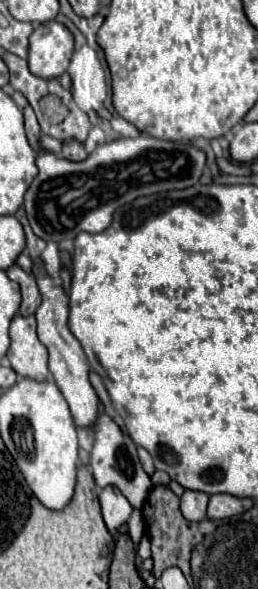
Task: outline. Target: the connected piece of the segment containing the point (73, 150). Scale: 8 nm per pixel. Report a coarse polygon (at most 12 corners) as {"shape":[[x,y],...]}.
{"shape":[[63,141],[63,157],[83,161],[87,157],[83,143]]}

